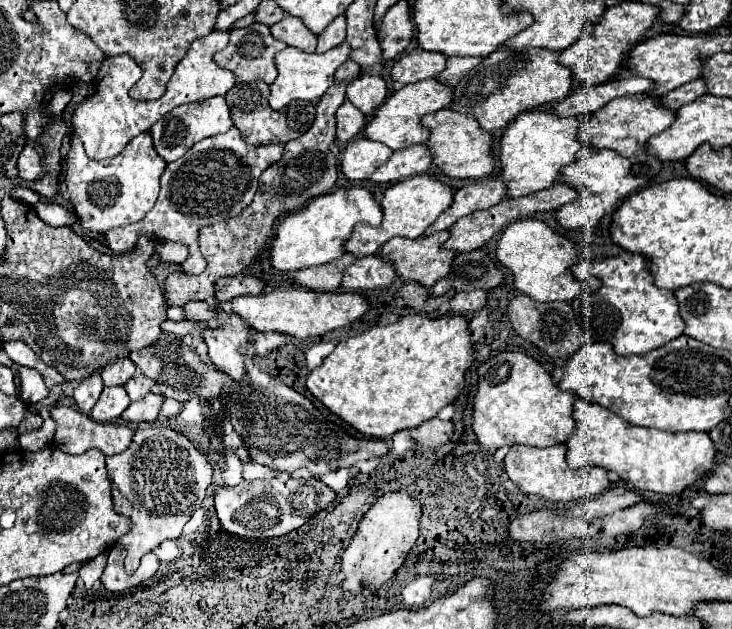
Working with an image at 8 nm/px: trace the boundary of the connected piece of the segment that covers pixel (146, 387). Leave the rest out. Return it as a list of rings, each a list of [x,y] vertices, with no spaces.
[[[136,373],[136,375],[124,385],[124,389],[128,391],[128,397],[130,397],[132,401],[140,401],[146,393],[152,391],[152,387],[154,387],[154,381],[148,379],[148,377],[142,375],[142,373]]]

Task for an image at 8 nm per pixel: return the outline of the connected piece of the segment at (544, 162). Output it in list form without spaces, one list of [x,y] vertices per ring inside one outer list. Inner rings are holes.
[[[538,109],[520,113],[514,119],[514,123],[500,139],[498,151],[500,179],[508,183],[508,197],[548,189],[558,181],[558,173],[562,171],[562,167],[570,165],[584,149],[584,143],[578,139],[578,125],[582,125],[582,117],[558,117],[550,111]]]

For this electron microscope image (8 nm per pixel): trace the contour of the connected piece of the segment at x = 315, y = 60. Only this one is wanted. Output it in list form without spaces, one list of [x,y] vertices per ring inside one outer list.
[[[342,43],[326,53],[306,53],[300,51],[296,47],[286,47],[282,53],[278,53],[276,57],[276,67],[278,67],[278,79],[270,85],[270,107],[272,109],[282,109],[286,107],[292,99],[304,99],[304,101],[312,101],[316,103],[326,89],[330,87],[330,83],[334,83],[334,73],[336,69],[348,59],[352,47],[348,43]]]

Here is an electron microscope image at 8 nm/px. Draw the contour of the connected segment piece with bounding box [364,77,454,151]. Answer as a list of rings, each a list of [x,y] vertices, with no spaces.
[[[436,77],[404,85],[392,97],[388,97],[386,103],[374,113],[374,117],[368,121],[368,125],[364,129],[364,135],[368,139],[386,143],[394,151],[404,149],[404,147],[414,145],[414,143],[426,143],[430,137],[430,129],[422,125],[422,117],[426,113],[434,113],[434,111],[440,111],[444,107],[450,107],[452,99],[454,99],[454,87],[442,85]]]

